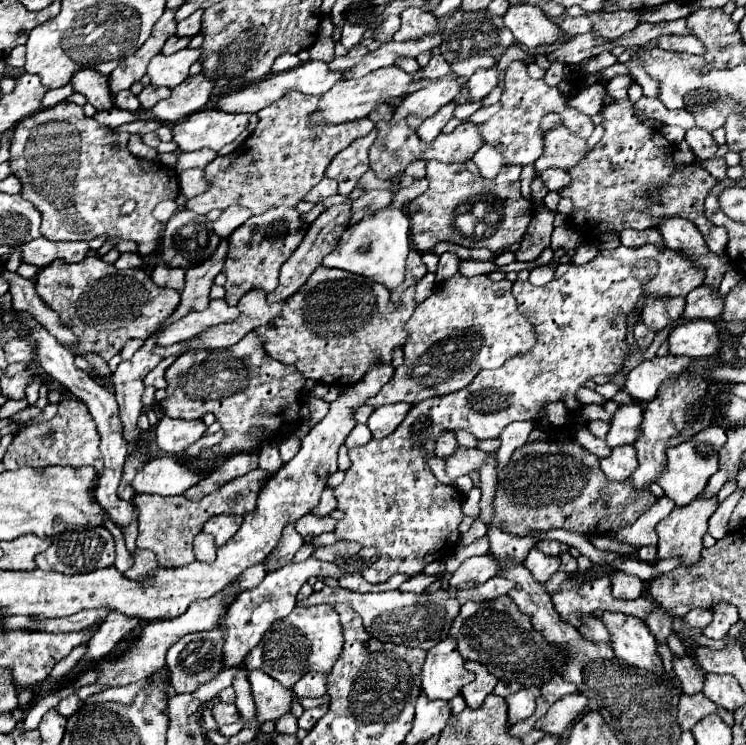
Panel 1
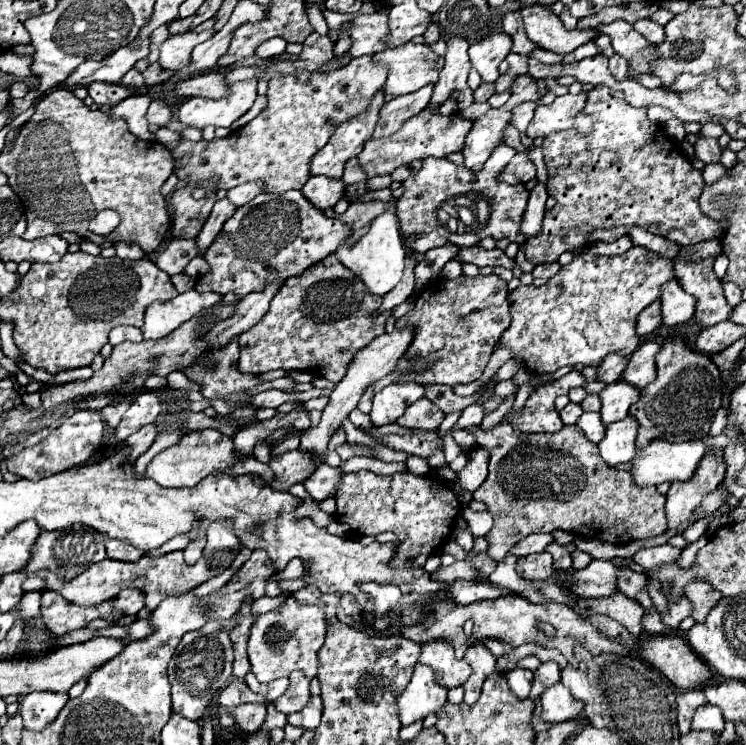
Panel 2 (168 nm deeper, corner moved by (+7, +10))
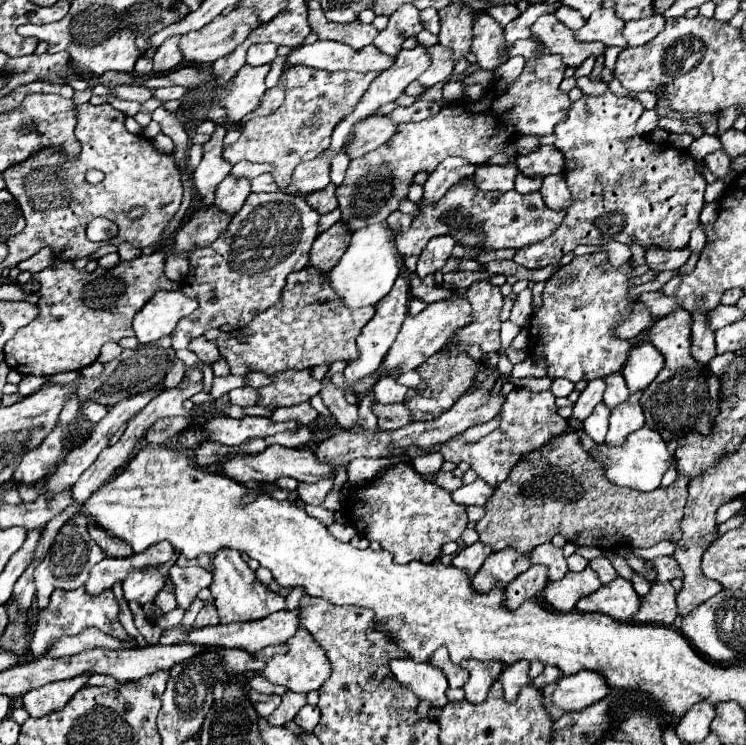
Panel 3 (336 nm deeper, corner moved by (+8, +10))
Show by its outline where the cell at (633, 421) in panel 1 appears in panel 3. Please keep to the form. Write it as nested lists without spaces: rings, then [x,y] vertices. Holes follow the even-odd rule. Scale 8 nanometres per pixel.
[[[613,373],[609,375],[607,379],[607,389],[603,393],[603,403],[609,407],[609,409],[615,409],[617,405],[621,405],[623,401],[627,401],[627,397],[631,395],[629,389],[627,389],[627,383],[623,381],[623,375],[621,373]]]

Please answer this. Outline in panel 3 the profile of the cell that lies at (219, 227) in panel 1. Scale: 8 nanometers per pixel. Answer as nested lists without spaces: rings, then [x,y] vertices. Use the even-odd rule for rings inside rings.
[[[263,173],[255,179],[251,179],[251,191],[253,193],[261,193],[261,191],[277,191],[277,183],[273,181],[273,177],[269,173]]]

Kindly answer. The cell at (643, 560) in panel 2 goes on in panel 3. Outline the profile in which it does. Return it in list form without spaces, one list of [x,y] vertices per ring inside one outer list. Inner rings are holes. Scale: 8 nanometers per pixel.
[[[657,557],[653,559],[653,569],[657,573],[657,581],[671,581],[675,577],[683,577],[679,563],[673,557]]]

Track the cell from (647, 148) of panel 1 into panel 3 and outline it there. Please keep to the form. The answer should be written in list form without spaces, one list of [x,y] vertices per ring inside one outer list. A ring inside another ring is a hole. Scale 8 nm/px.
[[[607,91],[603,95],[583,95],[571,103],[567,117],[555,129],[553,147],[565,155],[565,181],[573,195],[573,203],[565,213],[563,223],[543,241],[517,249],[513,261],[527,269],[541,269],[573,251],[577,245],[603,245],[609,241],[639,243],[643,247],[657,245],[663,249],[683,249],[689,243],[689,235],[699,227],[699,213],[705,205],[705,179],[697,173],[697,161],[681,149],[665,147],[661,143],[649,143],[637,133],[635,123],[643,113],[643,105],[637,99],[617,97]]]

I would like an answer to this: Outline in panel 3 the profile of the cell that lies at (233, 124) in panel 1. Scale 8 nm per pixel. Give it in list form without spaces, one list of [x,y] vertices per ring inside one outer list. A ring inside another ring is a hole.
[[[243,65],[235,77],[225,85],[225,97],[221,99],[221,107],[227,113],[227,123],[239,123],[243,115],[257,109],[265,87],[265,77],[269,73],[269,65],[251,67]]]

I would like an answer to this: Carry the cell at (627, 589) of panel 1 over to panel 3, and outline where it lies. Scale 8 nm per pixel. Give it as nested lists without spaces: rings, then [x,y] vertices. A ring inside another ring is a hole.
[[[585,567],[579,573],[569,571],[561,581],[551,581],[545,587],[545,599],[549,605],[553,605],[557,611],[573,611],[575,603],[597,591],[601,587],[601,581],[597,577],[597,573],[591,567]]]

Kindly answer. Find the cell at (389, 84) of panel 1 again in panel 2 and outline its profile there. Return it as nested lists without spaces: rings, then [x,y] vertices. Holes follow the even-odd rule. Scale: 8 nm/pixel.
[[[406,43],[396,49],[376,53],[376,63],[390,67],[384,91],[386,95],[406,95],[436,83],[444,59],[438,57],[428,45]]]

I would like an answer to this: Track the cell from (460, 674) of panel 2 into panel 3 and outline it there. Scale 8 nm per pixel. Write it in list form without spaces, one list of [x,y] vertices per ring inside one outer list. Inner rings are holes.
[[[439,665],[441,669],[443,669],[443,673],[445,673],[445,677],[447,677],[447,681],[449,681],[449,687],[463,687],[465,683],[467,683],[467,677],[469,677],[469,673],[467,673],[467,669],[463,669],[461,665]]]

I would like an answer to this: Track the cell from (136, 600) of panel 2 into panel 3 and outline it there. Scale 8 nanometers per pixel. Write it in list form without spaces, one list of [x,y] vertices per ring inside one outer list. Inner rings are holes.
[[[163,567],[161,571],[147,571],[147,573],[131,573],[123,581],[123,595],[127,601],[135,601],[139,605],[145,605],[155,599],[157,591],[163,587],[167,577],[167,569]]]

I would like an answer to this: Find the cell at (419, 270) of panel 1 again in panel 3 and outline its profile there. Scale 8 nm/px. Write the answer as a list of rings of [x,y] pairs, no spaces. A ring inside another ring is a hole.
[[[401,273],[401,275],[397,277],[397,281],[395,281],[391,293],[389,293],[387,297],[383,297],[383,301],[379,301],[379,303],[375,305],[375,309],[377,309],[375,317],[361,329],[361,335],[357,337],[359,359],[353,361],[353,363],[349,363],[349,365],[345,367],[345,371],[343,371],[345,381],[347,381],[347,385],[349,385],[351,391],[353,391],[353,383],[355,383],[355,381],[359,381],[361,377],[373,373],[373,371],[379,367],[379,363],[383,361],[387,349],[389,349],[391,343],[395,341],[395,335],[397,335],[397,331],[399,331],[399,325],[403,323],[403,319],[405,319],[405,315],[407,315],[407,307],[409,307],[409,275],[407,275],[407,273]]]

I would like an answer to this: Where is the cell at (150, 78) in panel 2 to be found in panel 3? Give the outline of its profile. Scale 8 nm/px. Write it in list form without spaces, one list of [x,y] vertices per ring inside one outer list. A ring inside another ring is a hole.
[[[171,37],[157,49],[153,57],[153,73],[167,73],[179,65],[181,53],[177,49],[177,43],[179,43],[179,37]]]

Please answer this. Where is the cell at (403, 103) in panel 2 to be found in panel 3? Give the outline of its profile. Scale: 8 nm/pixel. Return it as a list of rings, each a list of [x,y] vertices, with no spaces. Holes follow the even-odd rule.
[[[375,113],[355,125],[351,145],[347,145],[345,153],[351,159],[361,157],[361,155],[381,147],[383,143],[387,143],[395,135],[395,129],[397,129],[397,123],[389,115]]]

